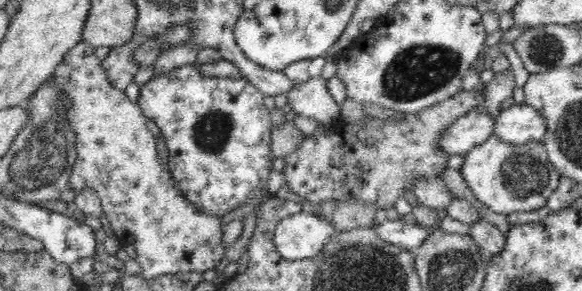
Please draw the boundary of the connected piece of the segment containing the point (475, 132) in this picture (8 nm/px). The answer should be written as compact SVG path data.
M482 104L469 110L464 116L458 118L448 128L447 133L441 138L441 146L449 154L466 155L476 146L483 145L492 135L495 134L496 116L492 116Z

